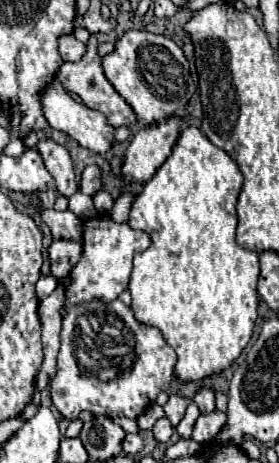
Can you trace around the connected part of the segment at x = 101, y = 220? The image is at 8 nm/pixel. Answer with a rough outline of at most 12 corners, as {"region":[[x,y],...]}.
{"region":[[107,213],[83,221],[83,255],[61,315],[77,303],[115,301],[149,233]]}

